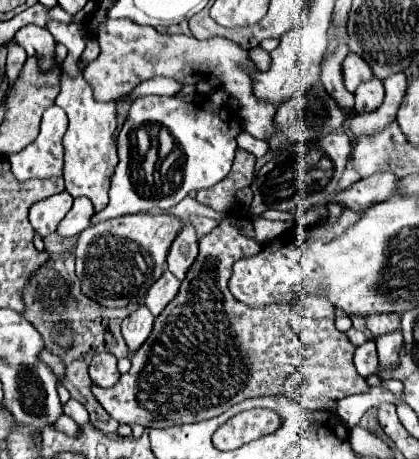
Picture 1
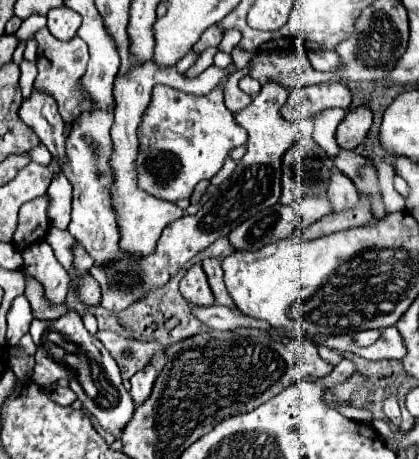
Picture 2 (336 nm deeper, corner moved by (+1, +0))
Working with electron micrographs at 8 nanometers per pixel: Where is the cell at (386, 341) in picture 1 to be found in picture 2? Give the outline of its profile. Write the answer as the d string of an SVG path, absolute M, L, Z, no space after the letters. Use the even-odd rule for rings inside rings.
M394 394L394 396L388 396L388 398L384 400L384 414L386 414L386 418L388 418L392 424L400 426L400 408L398 408L396 394Z

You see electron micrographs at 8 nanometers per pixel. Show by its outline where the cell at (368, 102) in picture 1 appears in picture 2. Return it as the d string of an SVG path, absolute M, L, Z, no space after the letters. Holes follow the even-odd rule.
M352 108L342 124L336 128L336 142L340 148L354 150L368 134L372 126L372 112L370 108Z

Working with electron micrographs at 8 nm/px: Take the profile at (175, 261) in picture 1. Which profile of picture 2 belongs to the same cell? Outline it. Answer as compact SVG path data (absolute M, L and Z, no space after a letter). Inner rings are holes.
M200 264L192 266L186 272L186 276L180 282L180 292L194 306L212 306L214 304L214 294L210 290L208 278Z

